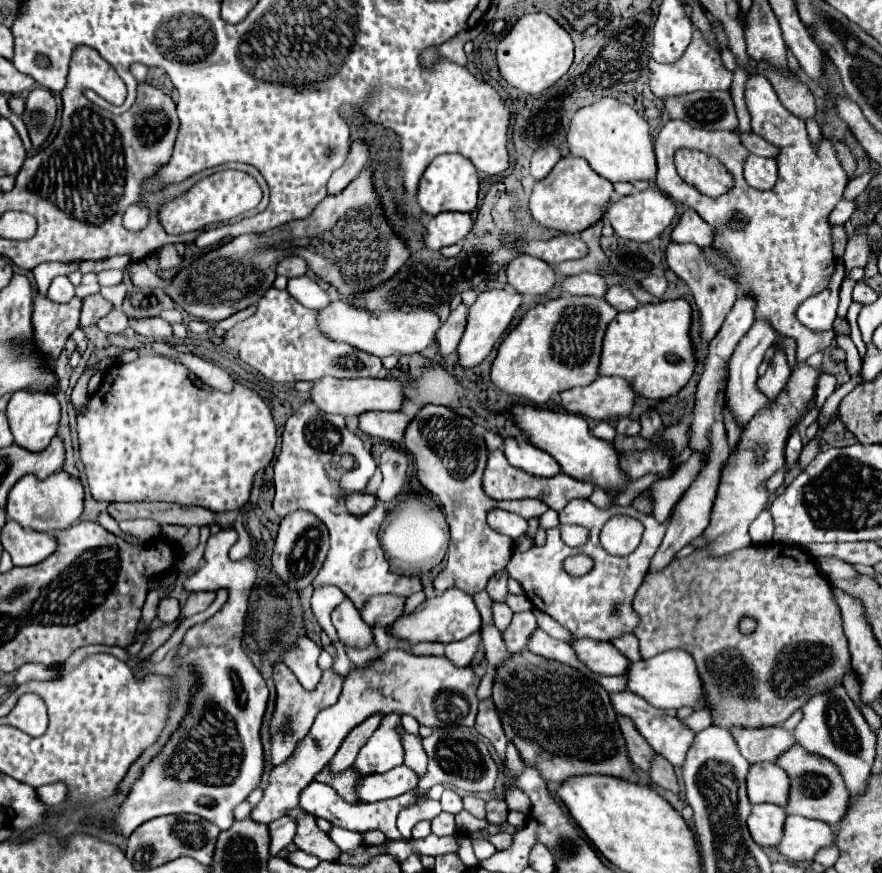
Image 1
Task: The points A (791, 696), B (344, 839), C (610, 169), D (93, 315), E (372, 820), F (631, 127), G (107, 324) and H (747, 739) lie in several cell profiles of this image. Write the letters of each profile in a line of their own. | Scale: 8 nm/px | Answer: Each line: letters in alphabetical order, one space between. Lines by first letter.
A
B
C F
D
E
G
H

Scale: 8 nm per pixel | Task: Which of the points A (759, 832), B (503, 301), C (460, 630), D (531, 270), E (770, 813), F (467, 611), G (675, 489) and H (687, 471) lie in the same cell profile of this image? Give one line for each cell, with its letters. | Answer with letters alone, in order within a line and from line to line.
A E
B
C F
D
G H

